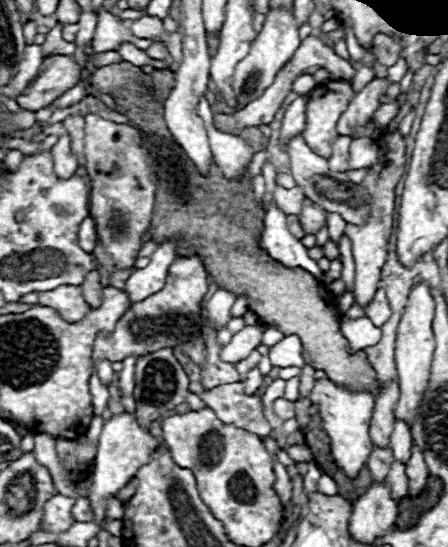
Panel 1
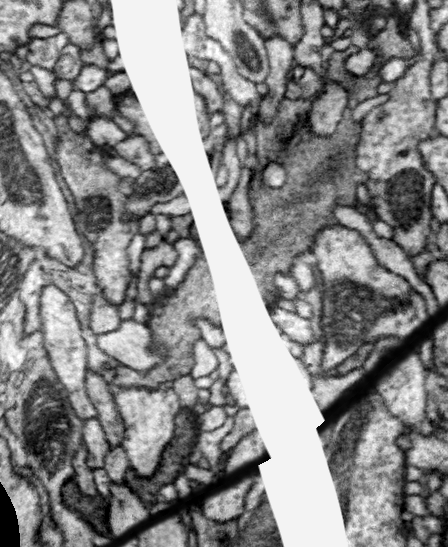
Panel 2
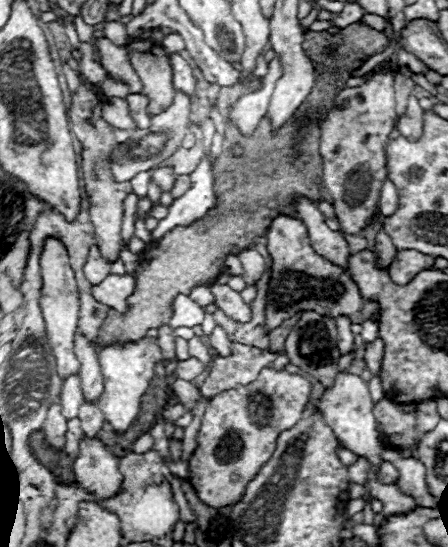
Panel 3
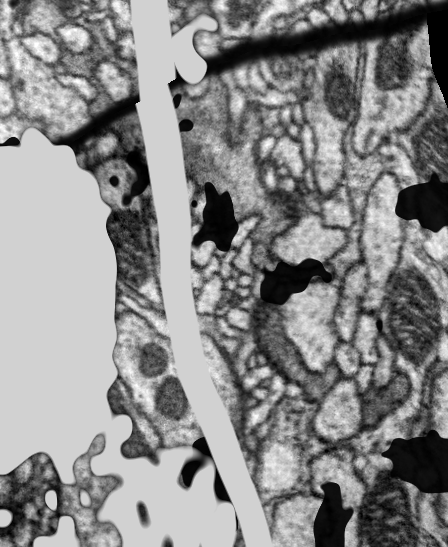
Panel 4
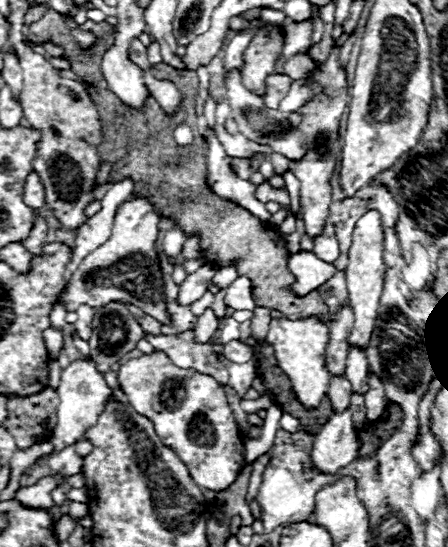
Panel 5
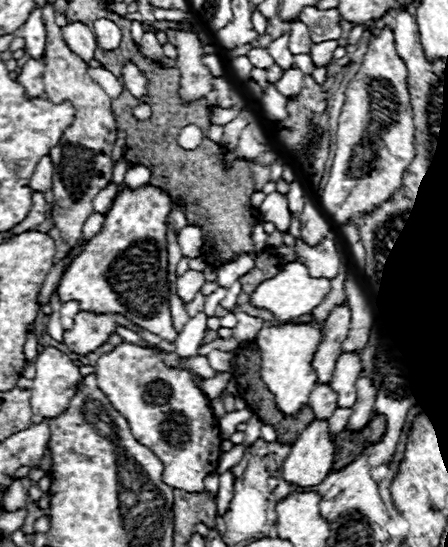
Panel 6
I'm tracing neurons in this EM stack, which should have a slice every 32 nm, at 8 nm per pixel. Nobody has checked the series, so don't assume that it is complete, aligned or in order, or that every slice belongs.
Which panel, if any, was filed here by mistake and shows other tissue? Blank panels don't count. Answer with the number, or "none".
none

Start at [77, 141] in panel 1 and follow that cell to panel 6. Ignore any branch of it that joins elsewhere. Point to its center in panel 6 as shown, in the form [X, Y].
[34, 32]

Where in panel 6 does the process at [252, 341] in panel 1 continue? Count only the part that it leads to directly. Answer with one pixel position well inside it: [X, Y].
[190, 283]

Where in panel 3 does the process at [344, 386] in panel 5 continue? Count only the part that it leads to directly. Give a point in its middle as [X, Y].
[90, 414]

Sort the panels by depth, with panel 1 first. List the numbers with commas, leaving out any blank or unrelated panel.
1, 3, 5, 2, 4, 6

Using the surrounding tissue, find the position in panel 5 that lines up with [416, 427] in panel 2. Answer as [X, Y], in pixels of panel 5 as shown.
[69, 437]

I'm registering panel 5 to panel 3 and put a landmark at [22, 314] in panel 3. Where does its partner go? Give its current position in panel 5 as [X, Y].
[404, 290]

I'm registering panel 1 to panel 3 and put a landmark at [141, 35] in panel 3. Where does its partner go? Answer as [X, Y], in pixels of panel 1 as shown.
[337, 76]

